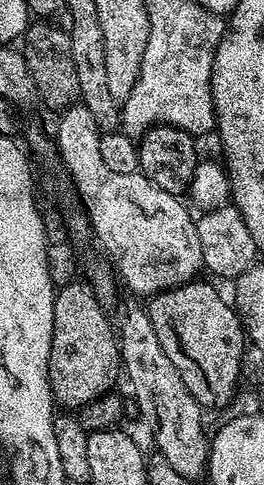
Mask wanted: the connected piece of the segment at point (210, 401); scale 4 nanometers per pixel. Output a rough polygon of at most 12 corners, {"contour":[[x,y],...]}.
{"contour":[[204,280],[145,309],[200,406],[239,386],[243,323]]}

